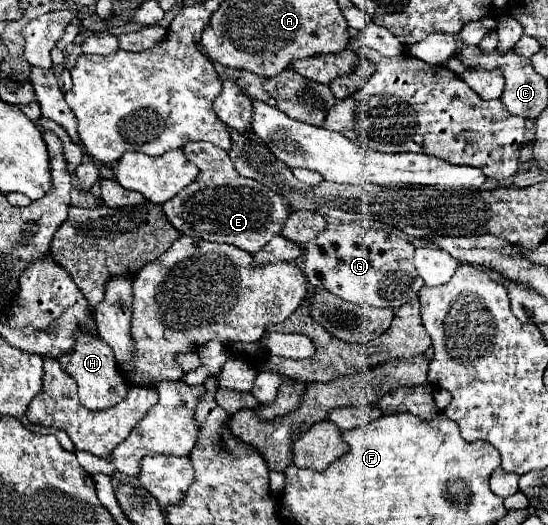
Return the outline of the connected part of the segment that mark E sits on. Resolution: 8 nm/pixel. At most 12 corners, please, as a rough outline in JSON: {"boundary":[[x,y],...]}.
{"boundary":[[227,151],[183,153],[199,175],[161,205],[181,235],[255,253],[289,205]]}

